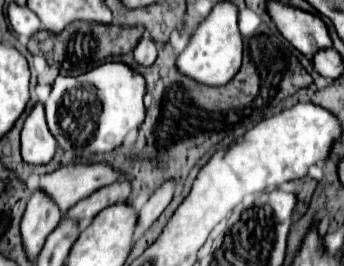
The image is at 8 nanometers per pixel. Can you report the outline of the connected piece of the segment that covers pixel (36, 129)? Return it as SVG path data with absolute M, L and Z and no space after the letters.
M36 104L22 128L22 160L26 164L44 166L54 158L56 140L50 134L44 118L44 106Z

